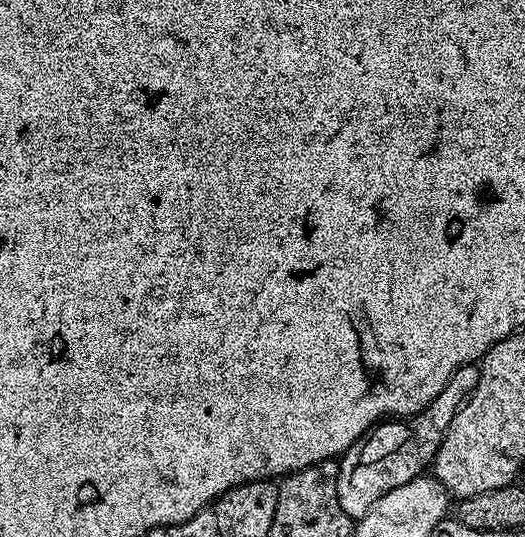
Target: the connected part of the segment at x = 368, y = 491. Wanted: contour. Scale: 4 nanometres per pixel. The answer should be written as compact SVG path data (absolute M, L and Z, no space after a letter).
M472 364L457 368L441 393L420 414L406 420L383 420L366 436L352 444L338 459L337 500L350 518L358 520L393 488L409 484L420 477L423 470L435 461L435 453L441 448L441 440L459 407L470 398L479 383L479 366Z

